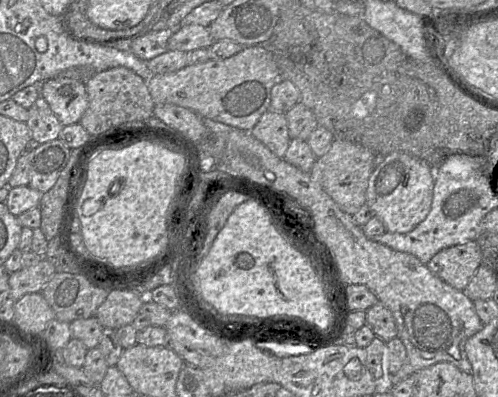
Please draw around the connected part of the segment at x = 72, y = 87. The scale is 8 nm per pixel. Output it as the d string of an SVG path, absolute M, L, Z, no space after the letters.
M54 77L39 85L42 96L63 126L79 123L88 108L84 81Z

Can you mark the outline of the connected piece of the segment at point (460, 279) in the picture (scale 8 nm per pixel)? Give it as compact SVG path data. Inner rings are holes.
M473 240L442 249L426 266L453 288L464 290L481 264L481 249Z

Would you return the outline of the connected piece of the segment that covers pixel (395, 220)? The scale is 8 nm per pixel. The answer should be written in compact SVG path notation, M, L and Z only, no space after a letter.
M392 152L377 156L377 165L368 180L366 204L382 221L386 232L408 233L430 212L433 191L434 168L428 162L404 152Z

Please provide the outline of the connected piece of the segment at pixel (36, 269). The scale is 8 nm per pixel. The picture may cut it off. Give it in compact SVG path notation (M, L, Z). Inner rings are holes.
M42 258L36 265L9 273L9 297L19 300L27 293L41 292L55 273L54 265L46 258Z

